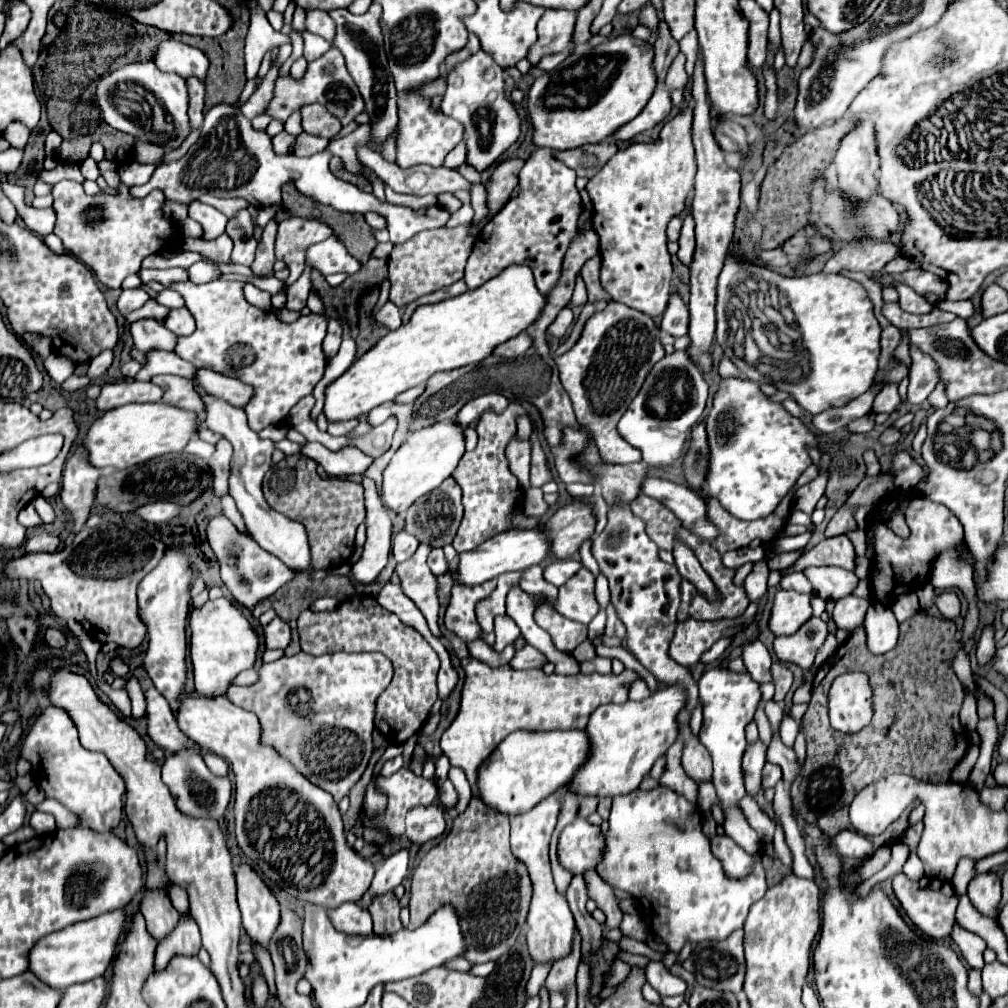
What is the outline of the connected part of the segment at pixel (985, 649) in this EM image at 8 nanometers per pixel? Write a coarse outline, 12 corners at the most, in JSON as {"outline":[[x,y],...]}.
{"outline":[[986,624],[976,640],[978,664],[994,656],[994,624]]}

